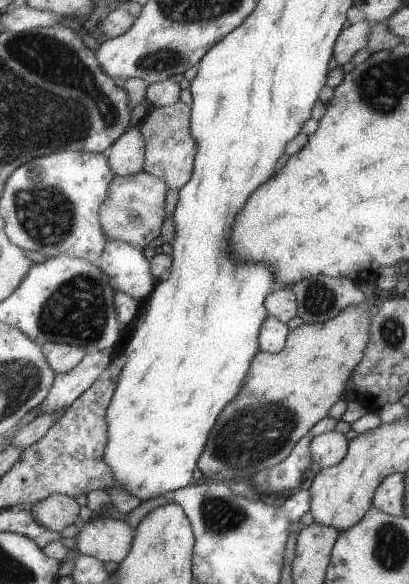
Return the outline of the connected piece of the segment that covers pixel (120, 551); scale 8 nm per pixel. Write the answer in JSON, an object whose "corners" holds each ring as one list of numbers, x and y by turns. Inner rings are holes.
{"corners":[[94,515,83,522,78,520,79,532,73,536,74,547,79,555,94,557,103,563,114,562,119,565,126,559,131,540,131,530,125,522,96,518]]}

